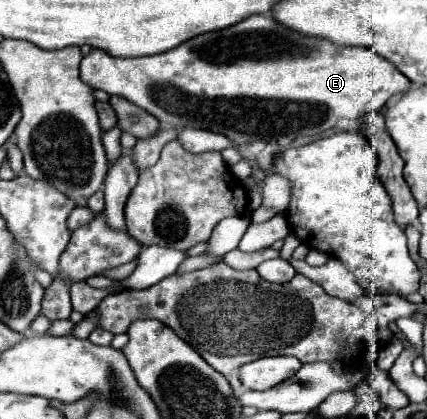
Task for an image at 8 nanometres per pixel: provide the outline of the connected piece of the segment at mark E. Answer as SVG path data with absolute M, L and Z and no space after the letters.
M250 16L226 30L202 34L186 40L182 46L166 54L142 58L112 58L102 50L92 50L80 64L82 82L108 94L124 96L136 106L144 108L160 120L162 126L172 128L204 128L228 136L236 144L250 144L254 140L274 142L280 136L316 136L334 128L338 120L358 120L370 112L380 110L390 96L410 88L386 58L364 46L334 46L324 38L300 34L282 26L272 16Z

